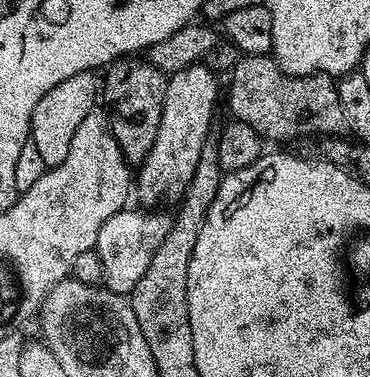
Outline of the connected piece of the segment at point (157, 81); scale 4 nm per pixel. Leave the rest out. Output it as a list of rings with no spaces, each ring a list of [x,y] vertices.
[[[146,58],[114,60],[108,65],[103,76],[102,96],[103,99],[104,96],[108,99],[107,107],[111,109],[112,133],[124,159],[129,165],[138,166],[150,152],[150,146],[154,144],[154,138],[158,134],[158,122],[162,118],[168,76],[157,70]]]

